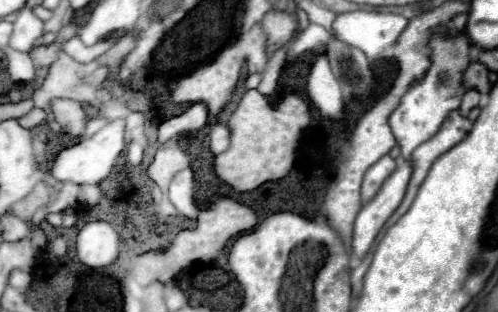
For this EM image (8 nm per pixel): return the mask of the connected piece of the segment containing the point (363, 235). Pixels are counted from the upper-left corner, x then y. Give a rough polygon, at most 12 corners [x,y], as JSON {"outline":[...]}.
{"outline":[[401,161],[379,193],[361,207],[351,249],[367,255],[405,195],[411,163]]}

